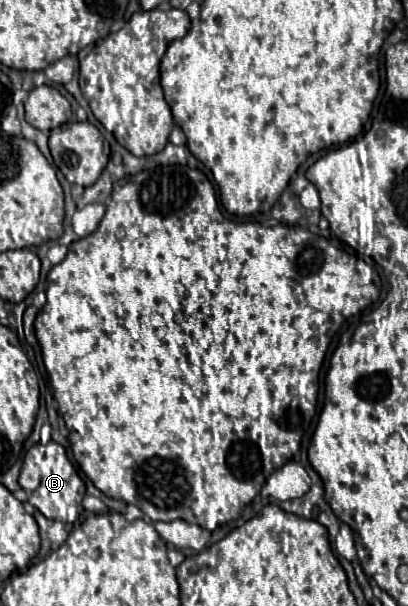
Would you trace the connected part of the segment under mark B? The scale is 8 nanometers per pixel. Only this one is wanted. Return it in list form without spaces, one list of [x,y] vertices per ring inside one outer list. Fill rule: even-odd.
[[[51,441],[47,445],[37,444],[31,447],[25,455],[19,485],[27,493],[27,501],[37,507],[47,519],[57,519],[63,523],[71,523],[79,517],[81,501],[85,497],[85,485],[73,465],[69,463],[65,449],[60,444]]]

